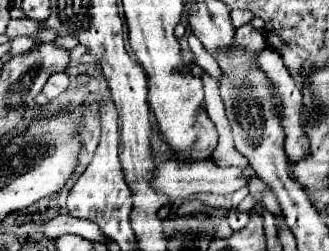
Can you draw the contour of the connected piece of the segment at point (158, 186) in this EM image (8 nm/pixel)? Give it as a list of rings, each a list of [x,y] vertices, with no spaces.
[[[211,159],[209,161],[197,161],[197,163],[177,163],[165,161],[157,165],[155,177],[153,177],[153,187],[155,191],[167,195],[169,199],[179,199],[179,197],[191,197],[197,193],[215,193],[215,195],[225,195],[225,193],[235,193],[241,187],[247,187],[249,179],[255,177],[255,171],[251,167],[217,167]]]

